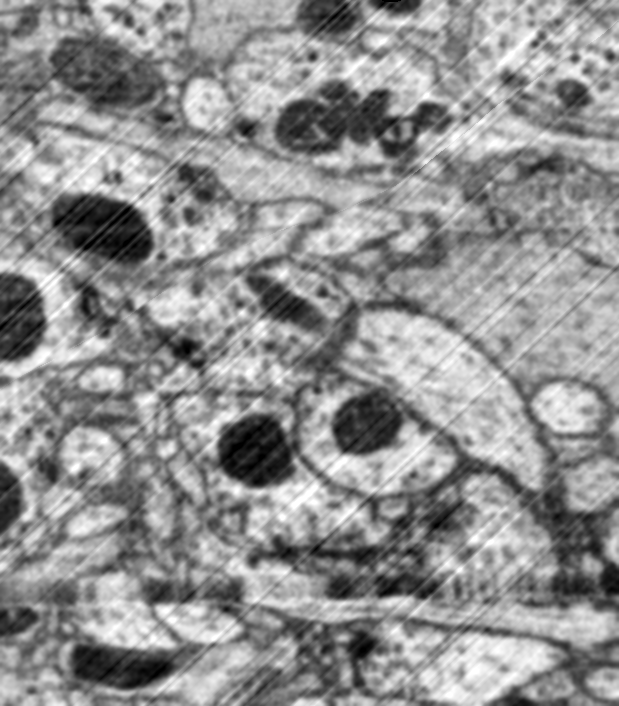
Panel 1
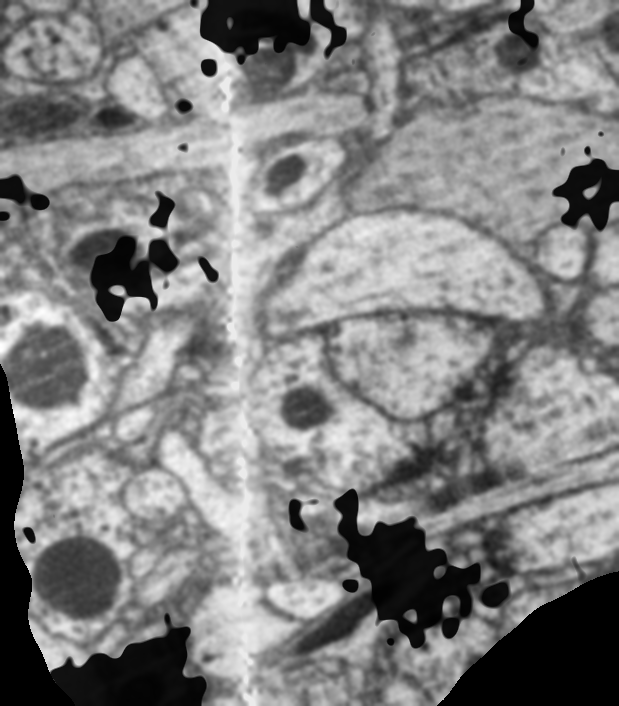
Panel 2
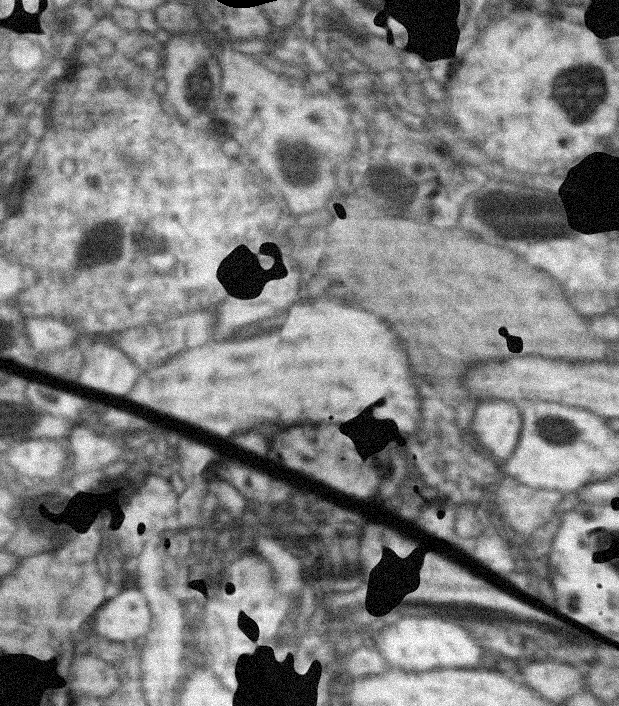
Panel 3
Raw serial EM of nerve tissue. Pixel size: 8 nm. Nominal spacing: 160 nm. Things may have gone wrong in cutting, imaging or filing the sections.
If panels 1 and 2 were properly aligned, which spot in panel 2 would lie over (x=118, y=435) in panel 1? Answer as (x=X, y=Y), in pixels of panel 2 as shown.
(x=181, y=462)

